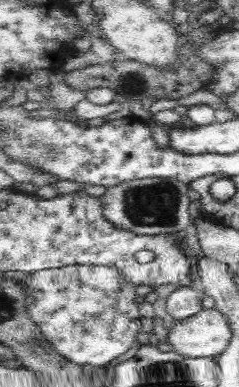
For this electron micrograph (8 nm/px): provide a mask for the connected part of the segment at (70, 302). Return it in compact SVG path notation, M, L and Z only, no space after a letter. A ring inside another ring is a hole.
M70 265L60 269L46 269L32 272L20 281L28 292L27 310L32 321L39 326L41 334L50 342L56 353L76 366L92 365L106 367L125 354L134 343L140 331L137 294L133 283L126 281L114 267L104 265Z

